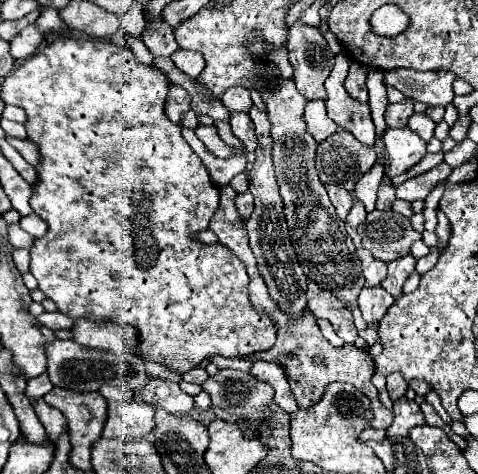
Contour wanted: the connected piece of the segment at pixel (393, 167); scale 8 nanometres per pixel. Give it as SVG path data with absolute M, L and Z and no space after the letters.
M410 127L386 129L384 145L386 145L388 177L406 173L412 165L416 165L426 155L426 141L420 139Z

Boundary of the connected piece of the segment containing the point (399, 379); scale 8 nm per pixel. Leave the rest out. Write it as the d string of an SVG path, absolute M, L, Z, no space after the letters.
M392 373L392 375L388 375L386 377L386 383L388 383L388 393L390 393L390 397L396 401L398 397L402 397L404 393L406 393L406 389L408 389L408 383L406 383L406 379L400 375L400 373Z

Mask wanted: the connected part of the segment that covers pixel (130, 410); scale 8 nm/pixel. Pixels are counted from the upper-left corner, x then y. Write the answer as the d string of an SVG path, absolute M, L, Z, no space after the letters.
M108 399L108 419L104 423L104 437L116 439L134 439L134 437L150 437L154 429L154 409L144 403L116 403Z

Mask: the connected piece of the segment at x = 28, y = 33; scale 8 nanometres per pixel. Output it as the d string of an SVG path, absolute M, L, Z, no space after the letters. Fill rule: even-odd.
M30 23L24 31L20 31L12 41L10 41L10 53L14 59L28 59L32 57L42 43L42 33L36 23Z

